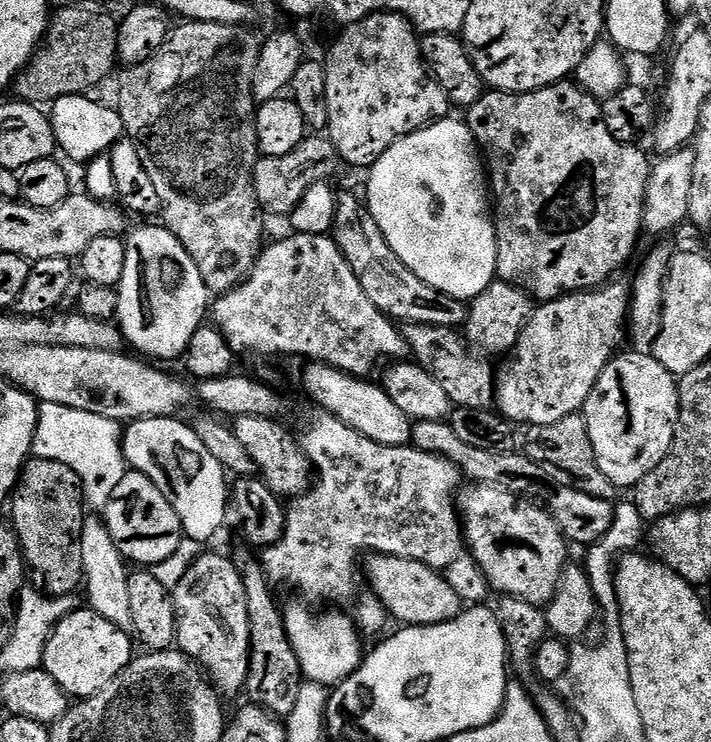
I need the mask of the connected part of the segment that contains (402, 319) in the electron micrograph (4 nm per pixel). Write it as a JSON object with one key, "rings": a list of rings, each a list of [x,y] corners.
{"rings":[[[341,191],[336,198],[336,213],[330,233],[332,241],[342,250],[346,262],[350,262],[350,270],[354,270],[358,282],[362,282],[362,290],[366,290],[366,298],[378,306],[382,315],[393,322],[405,324],[425,324],[426,326],[446,326],[459,329],[468,318],[468,304],[455,300],[450,294],[442,294],[442,290],[434,290],[386,242],[378,222],[370,214],[367,203],[350,193]]]}

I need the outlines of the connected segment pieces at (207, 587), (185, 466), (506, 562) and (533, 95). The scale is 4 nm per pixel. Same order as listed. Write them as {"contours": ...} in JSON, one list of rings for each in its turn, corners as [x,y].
{"contours":[[[[216,552],[200,556],[180,576],[172,592],[172,605],[176,611],[175,647],[196,661],[206,673],[217,696],[227,698],[245,691],[248,683],[248,650],[250,648],[250,620],[246,614],[246,586],[235,563]]],[[[152,417],[150,419],[136,420],[127,425],[123,433],[122,448],[127,465],[133,470],[141,472],[150,478],[162,491],[163,497],[170,501],[174,514],[178,514],[180,526],[185,537],[192,540],[208,540],[223,524],[226,524],[228,515],[228,501],[230,499],[230,480],[223,466],[198,442],[198,434],[189,423],[182,423],[175,417]]],[[[491,486],[468,487],[472,488],[466,489],[465,492],[463,489],[459,493],[458,515],[464,530],[467,551],[482,568],[482,574],[486,574],[489,589],[501,596],[513,596],[522,598],[522,602],[547,606],[556,593],[556,587],[560,584],[560,575],[564,573],[566,567],[564,561],[566,541],[554,518],[539,503],[522,502],[521,497],[515,492],[507,492]]],[[[561,82],[533,92],[519,94],[488,90],[482,98],[478,98],[478,102],[474,102],[472,108],[467,109],[467,126],[472,132],[472,137],[476,139],[477,149],[482,153],[486,172],[490,177],[490,196],[494,201],[496,245],[498,246],[496,275],[507,284],[524,289],[533,301],[557,300],[563,296],[569,296],[571,292],[586,292],[609,283],[615,277],[612,275],[631,258],[636,243],[639,242],[640,236],[642,237],[644,199],[648,185],[650,159],[648,160],[647,154],[640,149],[640,146],[618,142],[618,138],[614,138],[614,134],[606,130],[606,122],[602,118],[600,105],[601,101],[587,92],[585,88],[581,88],[579,84]]]]}

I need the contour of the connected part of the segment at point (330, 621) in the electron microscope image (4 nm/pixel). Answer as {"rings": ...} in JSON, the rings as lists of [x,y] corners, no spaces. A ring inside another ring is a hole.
{"rings":[[[299,603],[285,607],[283,613],[286,634],[290,638],[290,646],[294,646],[294,658],[298,658],[301,677],[305,681],[325,686],[342,683],[360,669],[366,655],[366,648],[360,645],[360,633],[356,631],[351,617],[338,610],[324,610],[319,616],[316,613],[319,611],[313,610],[307,603]]]}

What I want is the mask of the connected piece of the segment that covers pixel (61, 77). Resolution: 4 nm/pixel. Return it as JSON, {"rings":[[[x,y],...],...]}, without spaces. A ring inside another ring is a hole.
{"rings":[[[72,4],[51,13],[48,31],[32,61],[25,66],[14,81],[14,92],[26,104],[51,105],[52,101],[67,96],[82,96],[91,93],[112,71],[118,68],[118,20],[108,12],[96,8],[79,8]]]}

